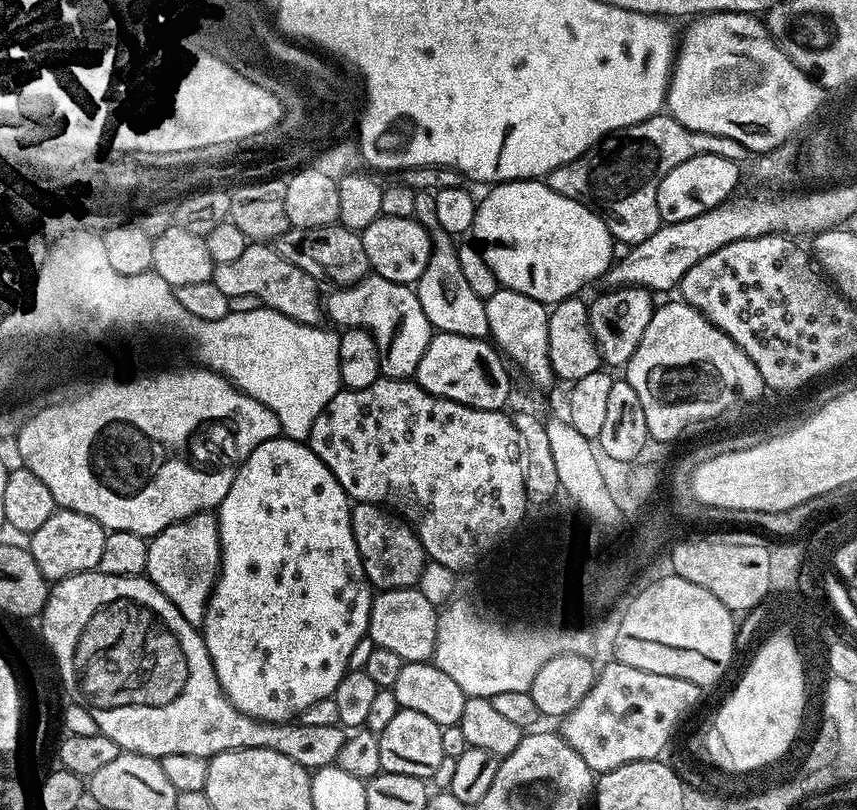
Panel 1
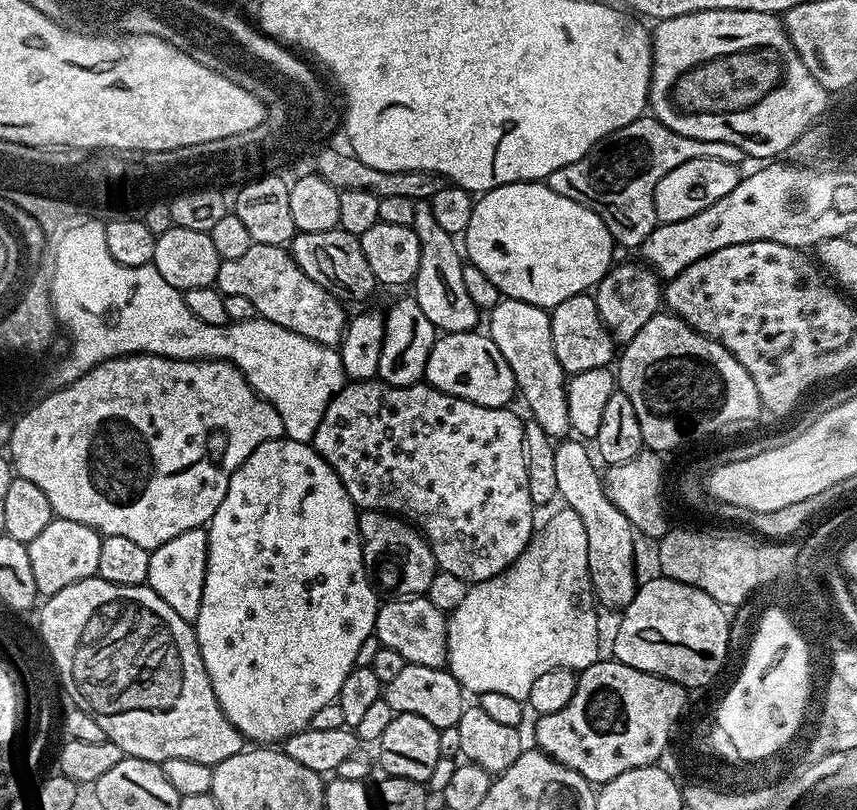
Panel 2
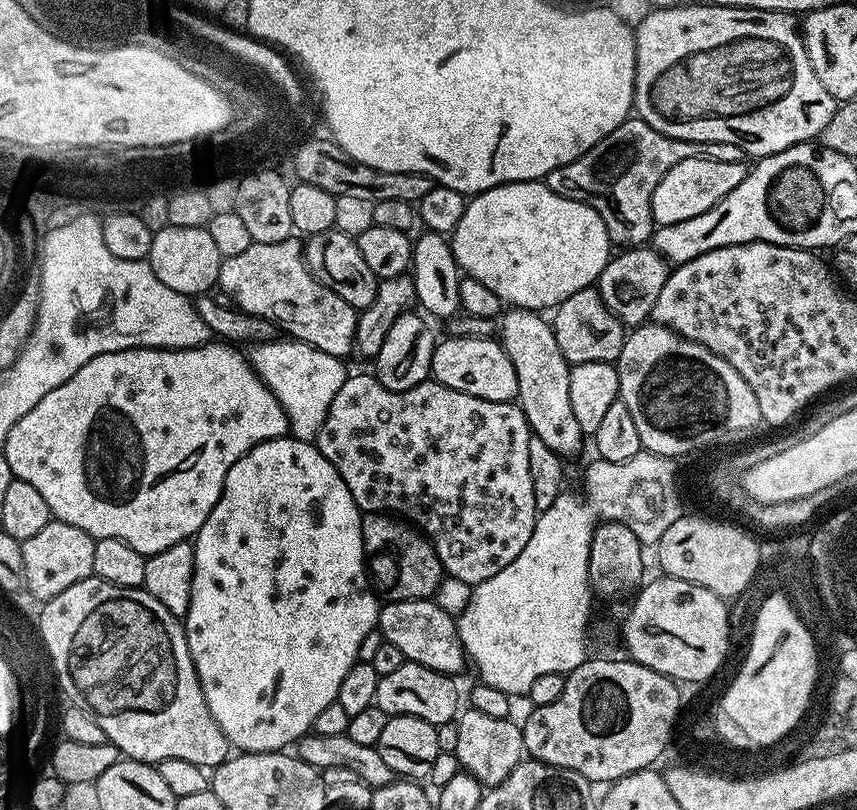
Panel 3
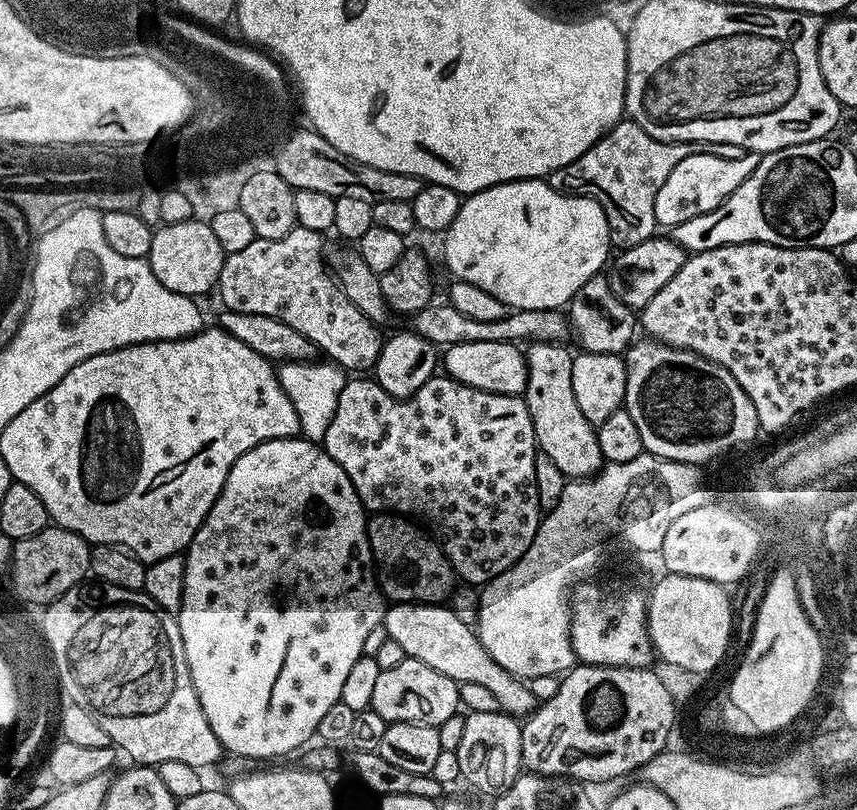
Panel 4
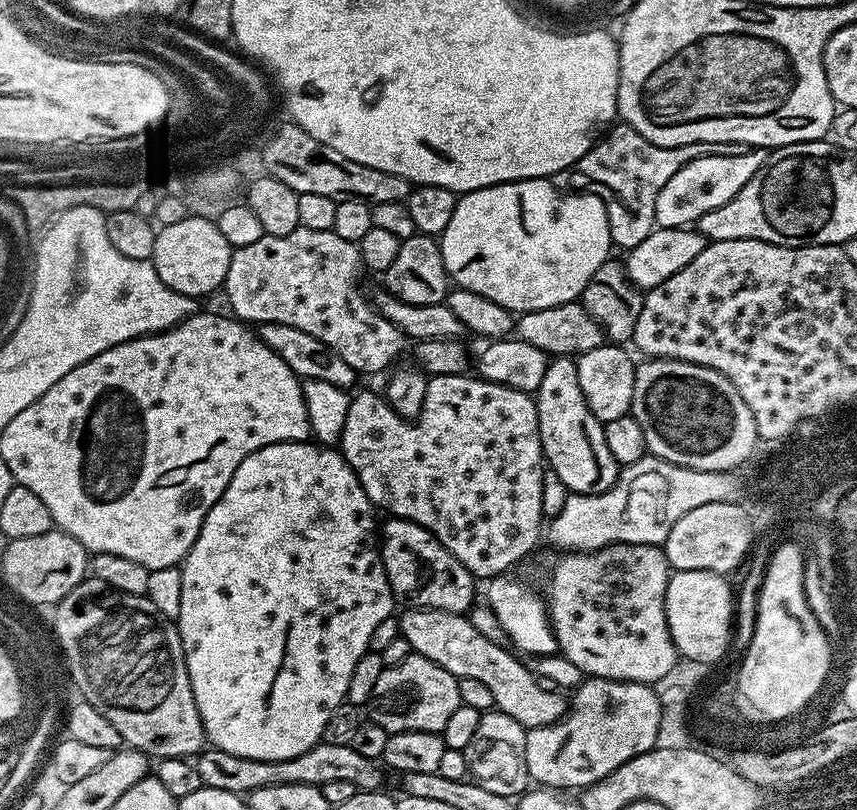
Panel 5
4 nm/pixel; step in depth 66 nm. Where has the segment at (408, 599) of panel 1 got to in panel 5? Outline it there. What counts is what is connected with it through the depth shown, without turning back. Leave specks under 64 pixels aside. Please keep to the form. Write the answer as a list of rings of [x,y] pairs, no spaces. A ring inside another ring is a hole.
[[[409,607],[406,612],[399,613],[400,635],[406,638],[409,649],[417,656],[425,656],[430,662],[434,662],[438,666],[442,666],[442,670],[446,670],[451,676],[457,678],[478,678],[478,682],[482,682],[490,689],[490,694],[494,694],[494,702],[499,711],[504,712],[510,718],[514,718],[514,722],[518,722],[525,730],[530,728],[541,728],[547,724],[553,724],[555,720],[559,720],[566,711],[566,700],[564,700],[559,691],[550,693],[542,690],[536,681],[537,675],[528,664],[524,665],[522,661],[515,660],[517,658],[507,647],[495,645],[489,639],[484,638],[482,634],[471,624],[467,615],[458,613],[446,613],[438,609],[430,608],[413,608]]]

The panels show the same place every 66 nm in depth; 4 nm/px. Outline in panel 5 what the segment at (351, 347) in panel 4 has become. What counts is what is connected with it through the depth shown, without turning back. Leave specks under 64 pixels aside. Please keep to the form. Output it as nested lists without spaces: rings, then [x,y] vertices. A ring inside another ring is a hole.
[[[298,227],[290,234],[282,234],[281,236],[261,236],[256,242],[250,246],[242,246],[235,249],[230,258],[230,270],[226,270],[226,278],[224,279],[223,295],[228,295],[228,304],[231,315],[241,322],[247,322],[252,326],[261,324],[281,324],[282,326],[298,326],[298,330],[306,330],[306,334],[318,338],[318,342],[326,342],[326,346],[330,346],[330,350],[334,350],[334,354],[338,354],[338,358],[342,358],[342,362],[346,362],[346,366],[350,366],[357,374],[364,372],[380,372],[383,368],[391,369],[392,362],[396,355],[403,350],[406,345],[406,337],[398,330],[398,326],[394,326],[386,318],[382,318],[382,314],[378,314],[372,307],[369,297],[360,293],[360,272],[362,273],[362,265],[360,263],[360,249],[357,245],[346,242],[346,238],[338,238],[338,234],[326,230],[306,230]]]

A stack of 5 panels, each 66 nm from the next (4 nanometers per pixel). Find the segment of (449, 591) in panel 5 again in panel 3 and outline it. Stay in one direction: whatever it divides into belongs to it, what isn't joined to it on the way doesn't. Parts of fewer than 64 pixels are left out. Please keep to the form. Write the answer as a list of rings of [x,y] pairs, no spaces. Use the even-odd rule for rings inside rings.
[[[365,513],[361,520],[366,564],[379,597],[385,601],[431,599],[444,577],[431,541],[407,521],[387,513]]]

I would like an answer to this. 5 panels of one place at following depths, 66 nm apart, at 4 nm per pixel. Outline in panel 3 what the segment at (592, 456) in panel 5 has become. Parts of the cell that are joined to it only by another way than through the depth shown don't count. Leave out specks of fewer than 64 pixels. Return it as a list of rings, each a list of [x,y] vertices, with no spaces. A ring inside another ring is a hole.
[[[509,307],[498,320],[498,342],[504,347],[510,362],[514,362],[514,370],[518,374],[516,400],[533,437],[546,442],[546,446],[561,458],[568,458],[571,452],[579,450],[582,440],[570,404],[571,367],[566,358],[562,358],[562,350],[558,350],[558,338],[554,338],[551,323],[540,316],[543,315],[539,311],[530,308]]]

